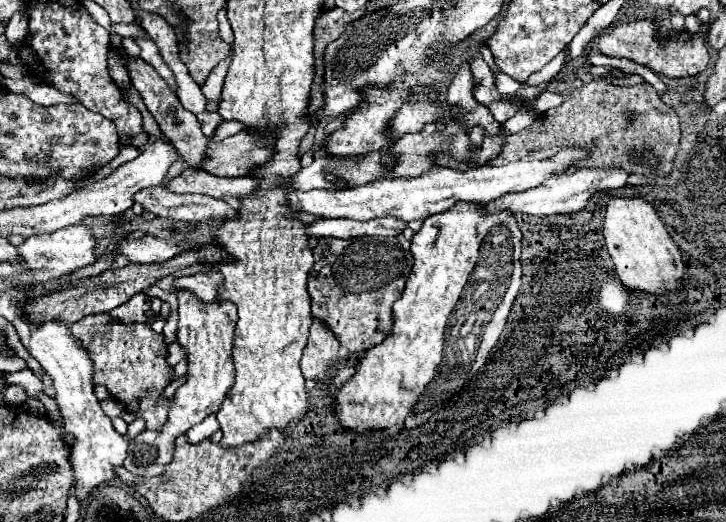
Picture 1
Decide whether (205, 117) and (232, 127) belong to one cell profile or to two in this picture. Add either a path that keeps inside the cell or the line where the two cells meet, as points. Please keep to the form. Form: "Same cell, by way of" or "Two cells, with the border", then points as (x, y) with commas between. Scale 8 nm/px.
Two cells, with the border (208, 140), (212, 136), (214, 136), (214, 134), (216, 133), (216, 128), (218, 128), (218, 126), (223, 122), (223, 120)

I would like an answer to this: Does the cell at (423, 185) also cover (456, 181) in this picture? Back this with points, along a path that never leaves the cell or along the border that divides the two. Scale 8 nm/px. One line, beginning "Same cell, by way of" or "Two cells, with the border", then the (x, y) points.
Same cell, by way of (440, 179)

